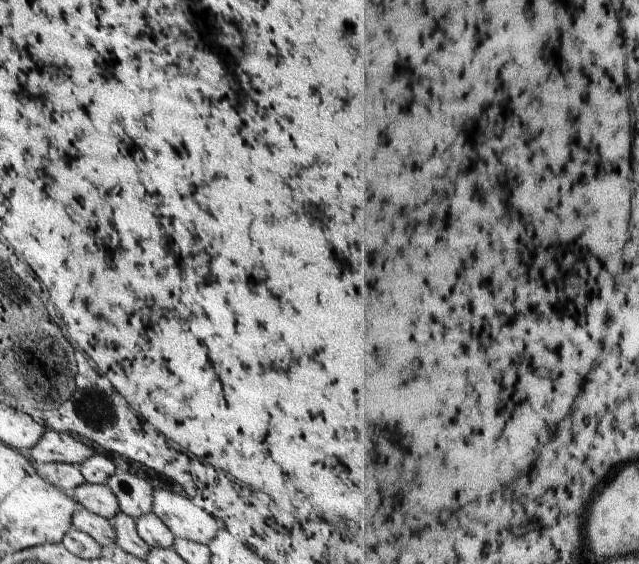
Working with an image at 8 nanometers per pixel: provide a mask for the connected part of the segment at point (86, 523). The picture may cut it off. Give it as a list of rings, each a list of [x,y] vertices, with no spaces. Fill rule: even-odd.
[[[80,506],[72,516],[72,525],[88,536],[92,536],[102,547],[111,545],[116,540],[116,530],[114,530],[109,519],[91,513]]]

